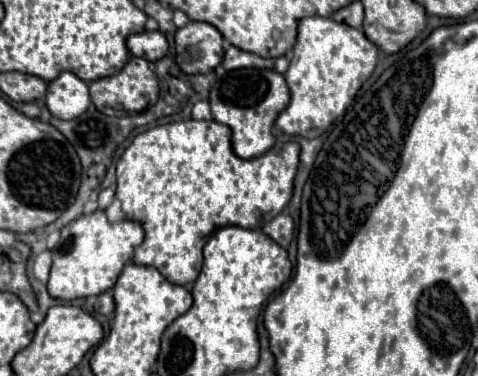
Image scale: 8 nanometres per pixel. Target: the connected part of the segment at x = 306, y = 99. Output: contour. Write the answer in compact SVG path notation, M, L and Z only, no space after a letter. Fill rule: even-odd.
M305 17L299 21L299 35L293 47L291 65L285 71L285 81L291 93L291 103L277 117L275 127L287 135L315 139L353 103L361 85L371 77L377 65L377 45L363 31L345 23L335 23L331 17Z

